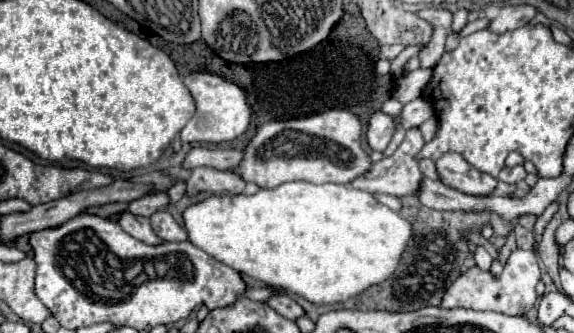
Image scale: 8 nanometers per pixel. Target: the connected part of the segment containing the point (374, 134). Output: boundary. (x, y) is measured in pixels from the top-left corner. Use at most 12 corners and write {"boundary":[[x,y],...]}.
{"boundary":[[382,111],[368,123],[368,145],[384,151],[394,135],[394,119]]}

